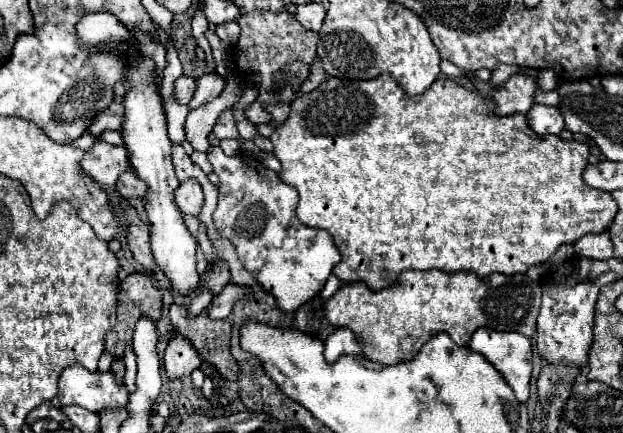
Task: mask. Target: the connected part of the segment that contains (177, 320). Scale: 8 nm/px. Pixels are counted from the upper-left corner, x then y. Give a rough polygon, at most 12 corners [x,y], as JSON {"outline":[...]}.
{"outline":[[170,307],[170,321],[200,359],[222,379],[236,381],[230,355],[230,321],[212,321],[206,311],[188,317]]}

